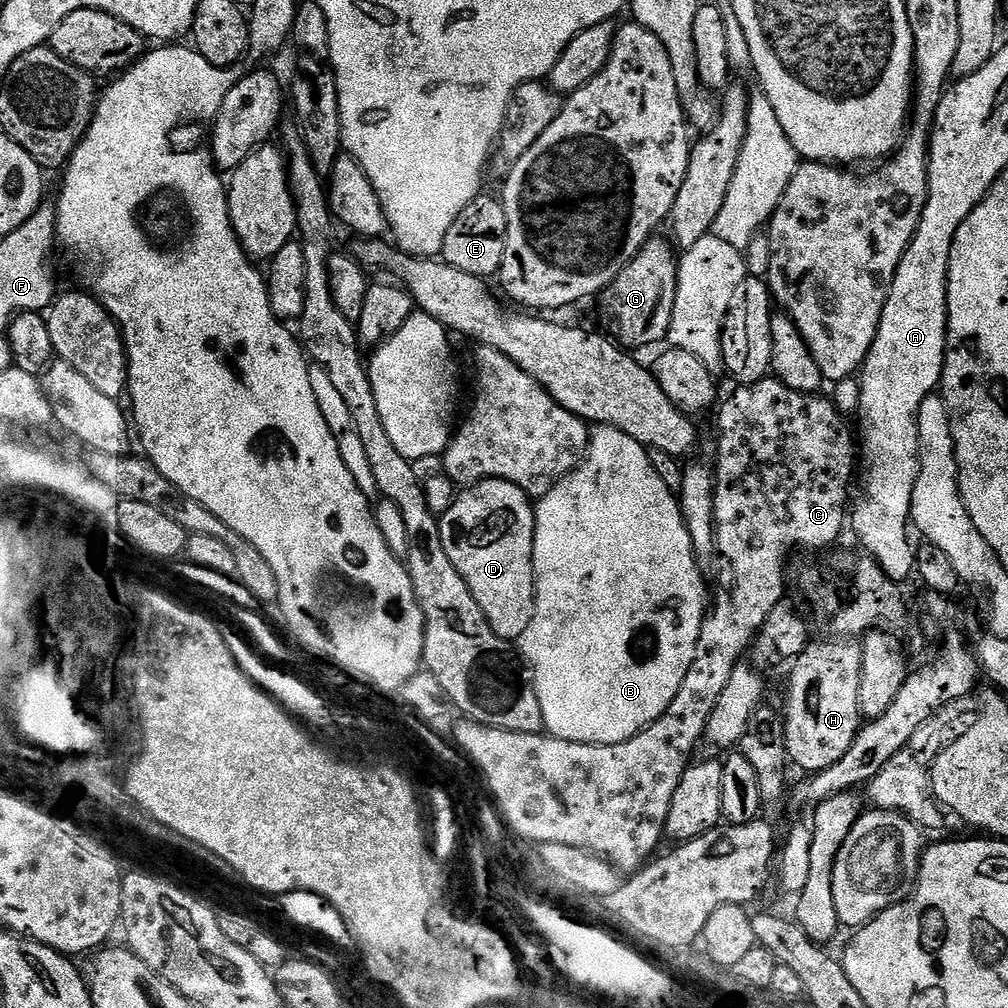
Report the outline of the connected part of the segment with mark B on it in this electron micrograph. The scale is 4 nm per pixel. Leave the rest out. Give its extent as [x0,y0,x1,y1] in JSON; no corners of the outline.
[518,424,706,744]

